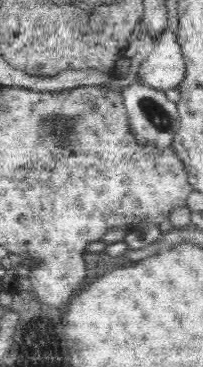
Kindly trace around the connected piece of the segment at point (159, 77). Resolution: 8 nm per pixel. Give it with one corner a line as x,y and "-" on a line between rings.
166,30
159,38
153,38
153,42
153,54
138,68
137,80
157,90
166,91
178,88
185,78
186,57
182,53
176,35

